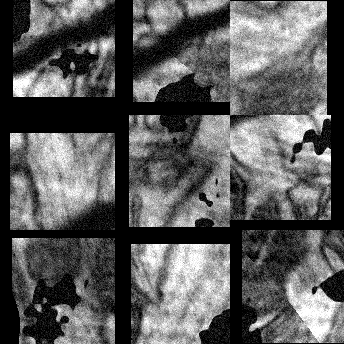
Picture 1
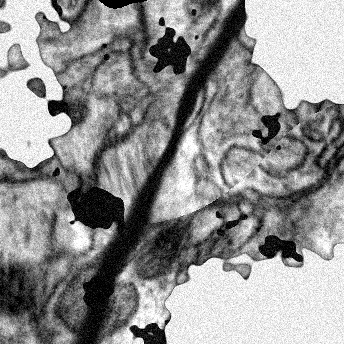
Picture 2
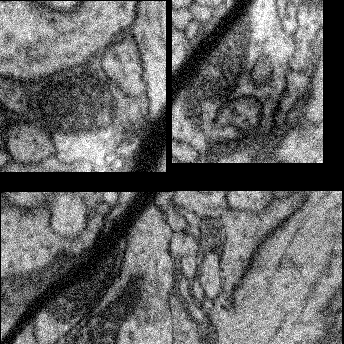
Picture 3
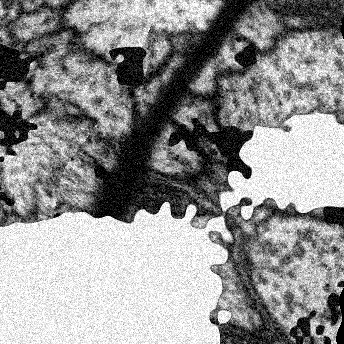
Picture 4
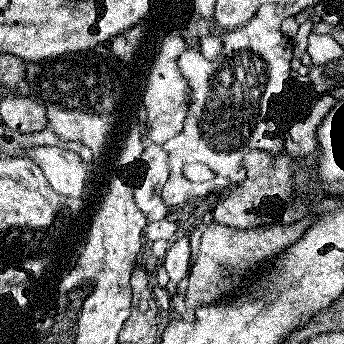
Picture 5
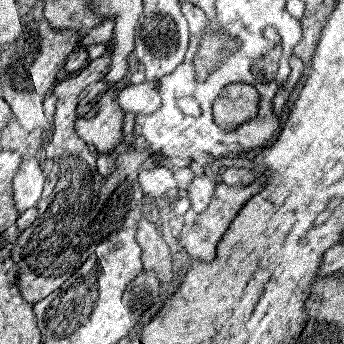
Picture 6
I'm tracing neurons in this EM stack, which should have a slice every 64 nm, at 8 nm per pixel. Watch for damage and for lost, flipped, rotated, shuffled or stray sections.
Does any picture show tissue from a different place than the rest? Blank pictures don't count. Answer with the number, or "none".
4

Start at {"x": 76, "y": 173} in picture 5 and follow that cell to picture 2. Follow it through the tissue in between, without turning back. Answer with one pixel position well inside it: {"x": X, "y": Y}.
{"x": 75, "y": 234}

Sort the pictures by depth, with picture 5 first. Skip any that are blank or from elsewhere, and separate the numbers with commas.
5, 3, 1, 6, 2

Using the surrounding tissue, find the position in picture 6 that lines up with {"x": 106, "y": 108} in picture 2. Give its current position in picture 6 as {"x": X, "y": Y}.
{"x": 60, "y": 47}

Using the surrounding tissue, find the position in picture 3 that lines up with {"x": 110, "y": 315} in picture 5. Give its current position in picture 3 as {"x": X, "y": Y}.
{"x": 148, "y": 343}

